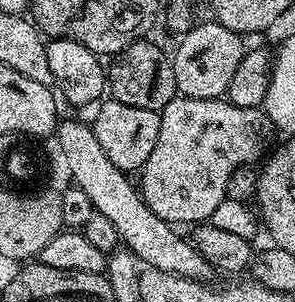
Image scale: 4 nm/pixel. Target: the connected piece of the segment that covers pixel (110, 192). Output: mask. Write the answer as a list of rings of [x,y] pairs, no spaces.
[[[63,118],[56,132],[58,147],[66,151],[66,167],[70,170],[73,186],[84,189],[88,193],[88,201],[92,201],[95,212],[108,221],[112,221],[119,240],[125,250],[131,251],[139,264],[155,271],[172,273],[185,279],[209,280],[212,268],[208,260],[201,255],[189,238],[181,239],[171,224],[160,217],[142,199],[142,192],[137,186],[130,184],[131,176],[121,171],[104,153],[100,141],[96,141],[96,133],[89,122],[81,123],[78,119]]]

